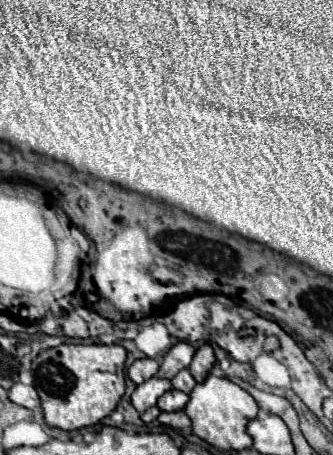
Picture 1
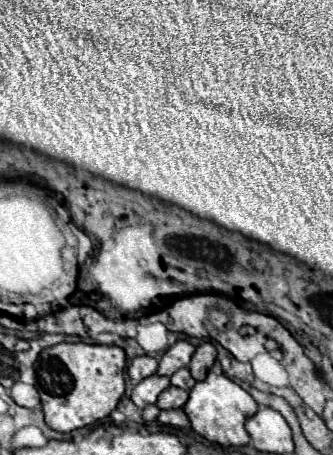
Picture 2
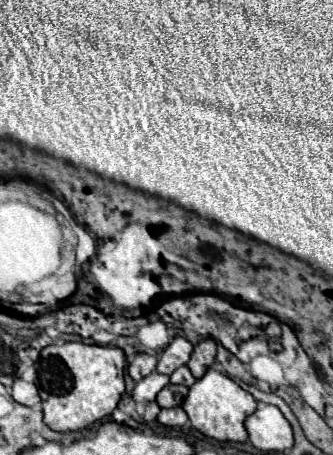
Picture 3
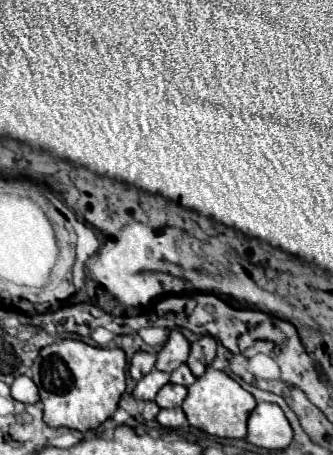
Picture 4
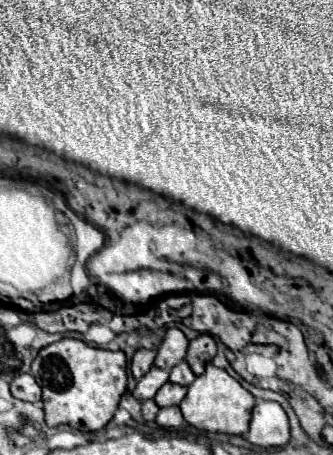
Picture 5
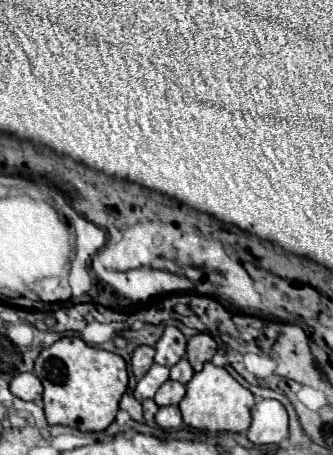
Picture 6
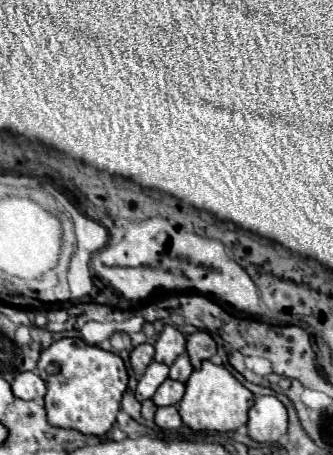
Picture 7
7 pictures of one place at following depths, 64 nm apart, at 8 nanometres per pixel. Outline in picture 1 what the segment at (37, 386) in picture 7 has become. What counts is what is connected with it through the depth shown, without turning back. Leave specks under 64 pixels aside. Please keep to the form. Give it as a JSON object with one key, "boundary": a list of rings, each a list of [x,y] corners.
{"boundary":[[[16,382],[10,390],[8,390],[8,398],[18,404],[18,406],[24,406],[28,410],[34,410],[40,406],[40,398],[38,398],[38,392],[32,388],[32,386],[26,386],[26,384],[20,384]]]}

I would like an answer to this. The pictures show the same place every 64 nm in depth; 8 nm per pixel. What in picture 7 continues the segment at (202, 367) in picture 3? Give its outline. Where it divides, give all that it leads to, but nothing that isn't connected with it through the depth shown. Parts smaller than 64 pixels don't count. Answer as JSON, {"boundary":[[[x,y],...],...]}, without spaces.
{"boundary":[[[196,332],[188,336],[186,352],[190,356],[190,362],[194,368],[200,368],[204,360],[210,360],[216,354],[216,342],[208,332]]]}

